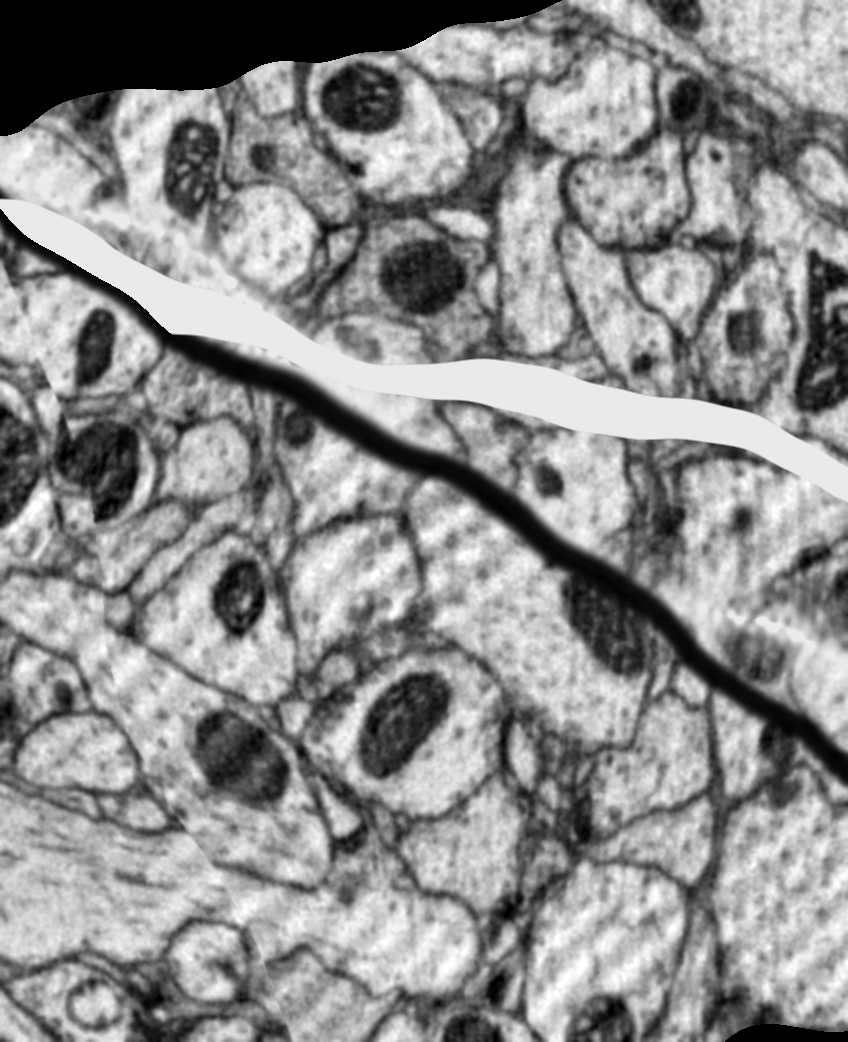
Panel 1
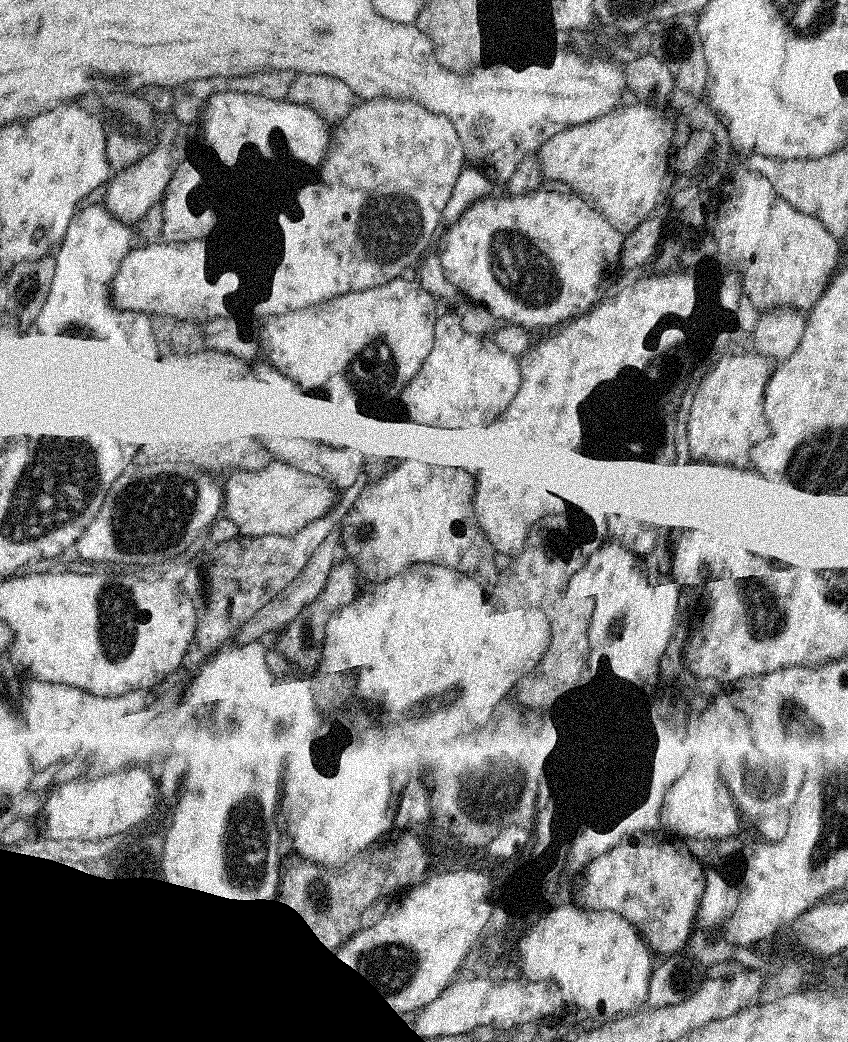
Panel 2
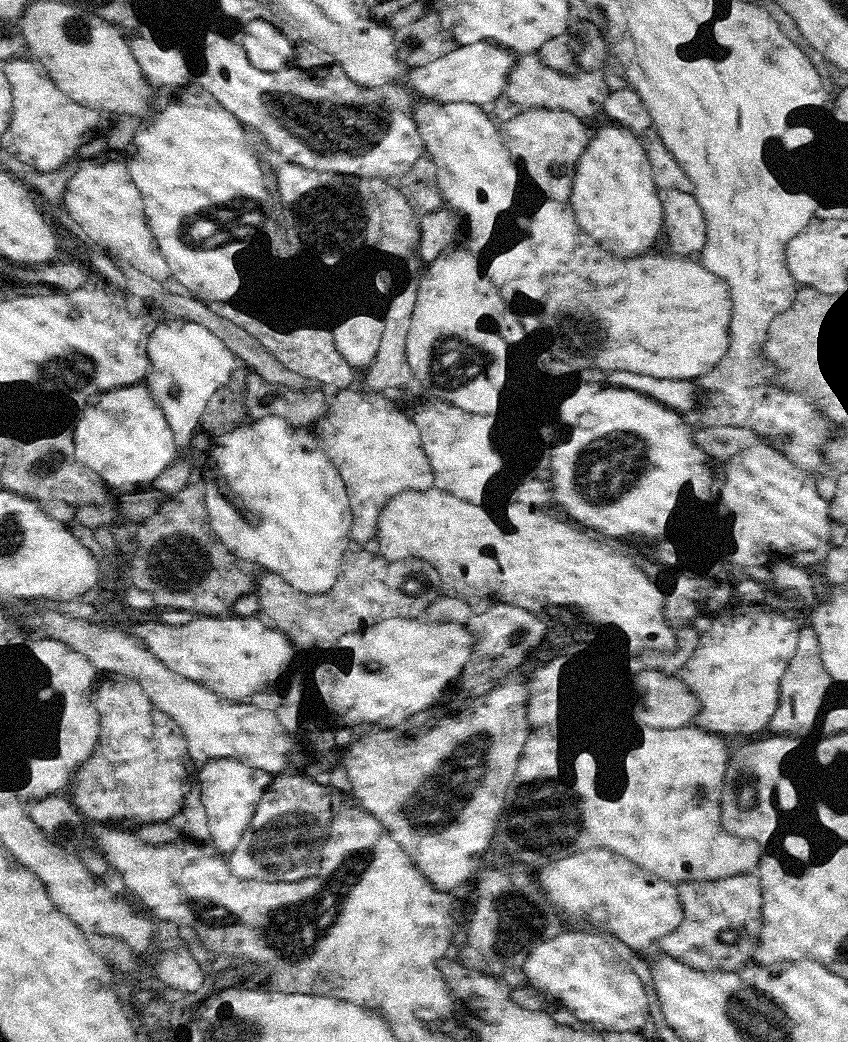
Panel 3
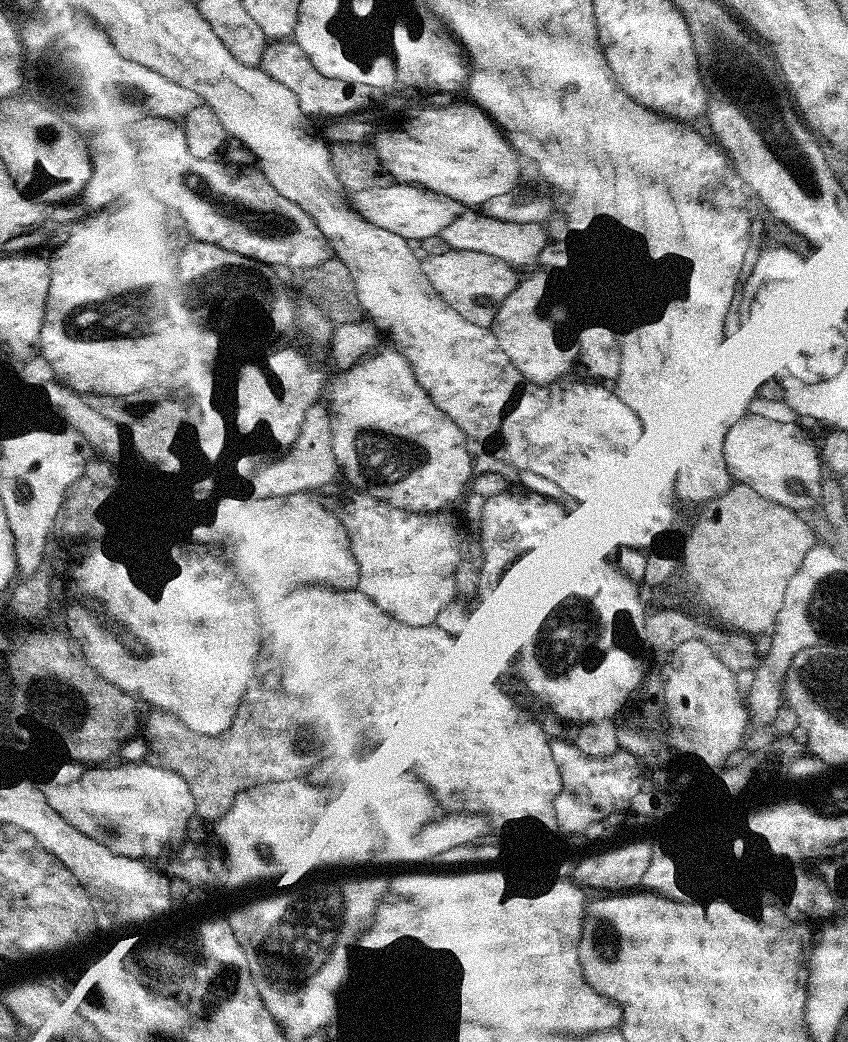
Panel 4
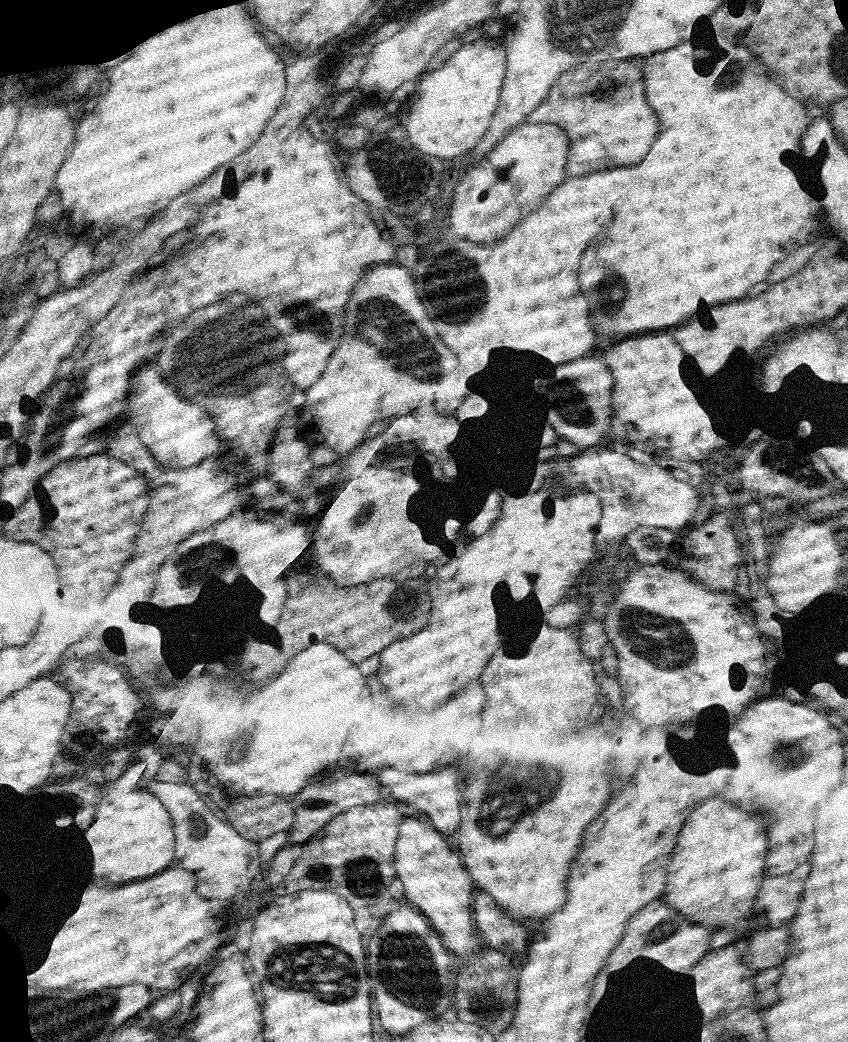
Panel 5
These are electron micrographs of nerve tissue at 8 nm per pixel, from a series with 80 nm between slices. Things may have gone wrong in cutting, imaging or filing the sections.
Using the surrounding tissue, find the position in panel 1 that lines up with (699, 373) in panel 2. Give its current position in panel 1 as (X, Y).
(628, 625)

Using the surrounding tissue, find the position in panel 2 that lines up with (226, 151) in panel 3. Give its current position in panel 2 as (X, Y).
(44, 589)

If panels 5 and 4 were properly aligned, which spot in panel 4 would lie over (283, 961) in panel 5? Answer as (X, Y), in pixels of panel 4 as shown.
(82, 325)

